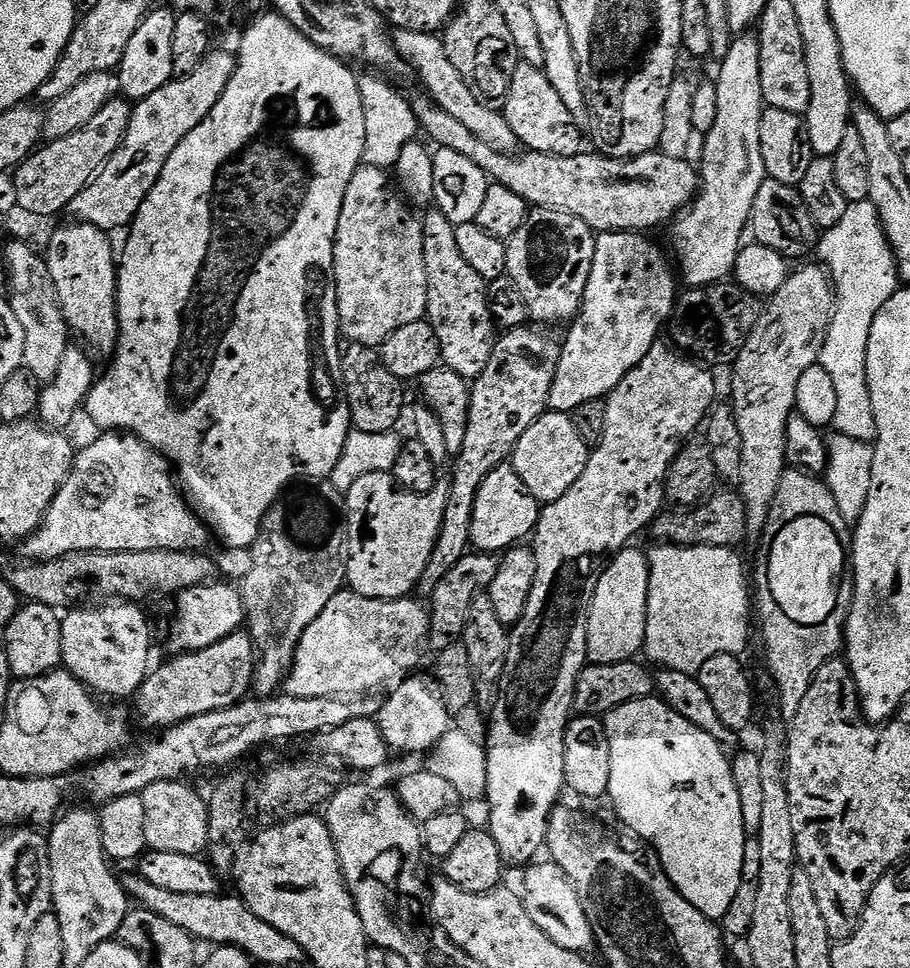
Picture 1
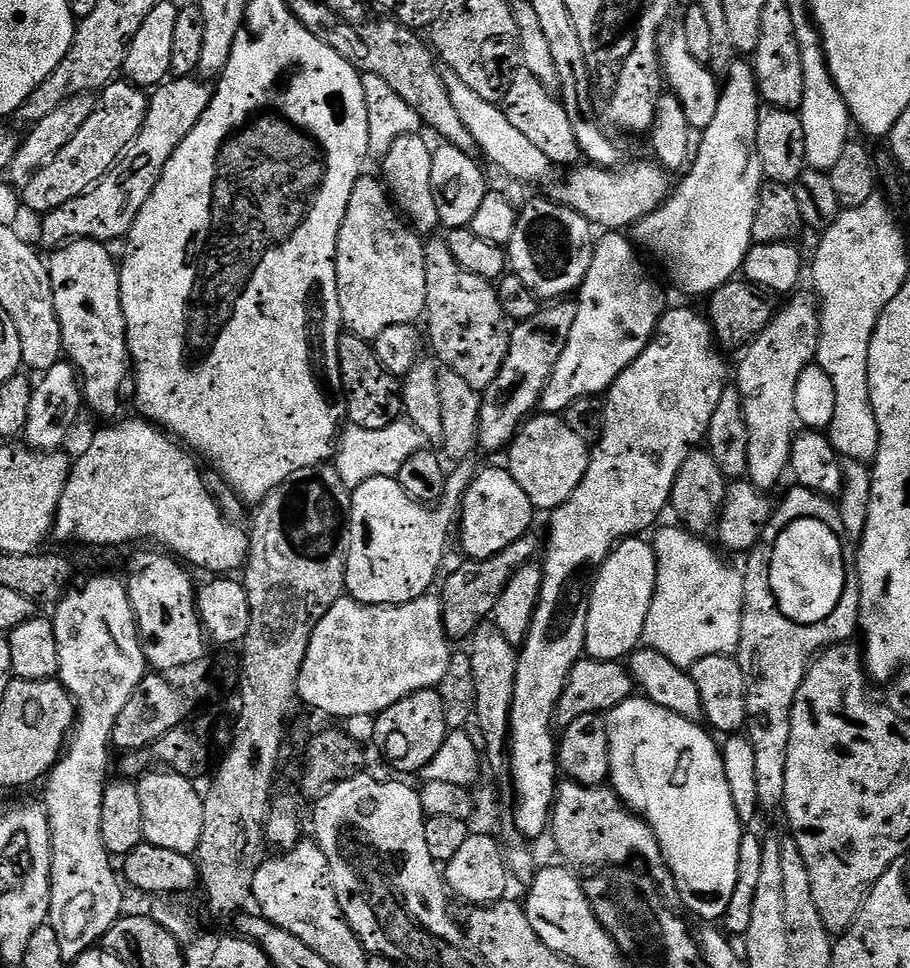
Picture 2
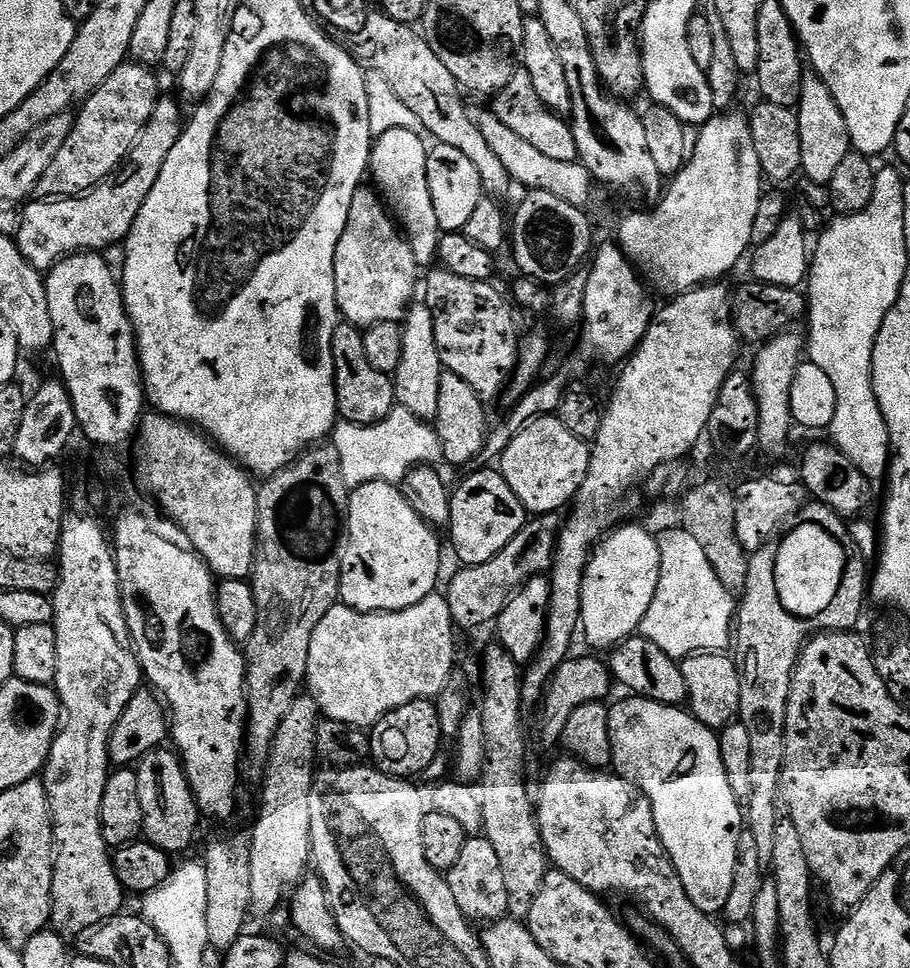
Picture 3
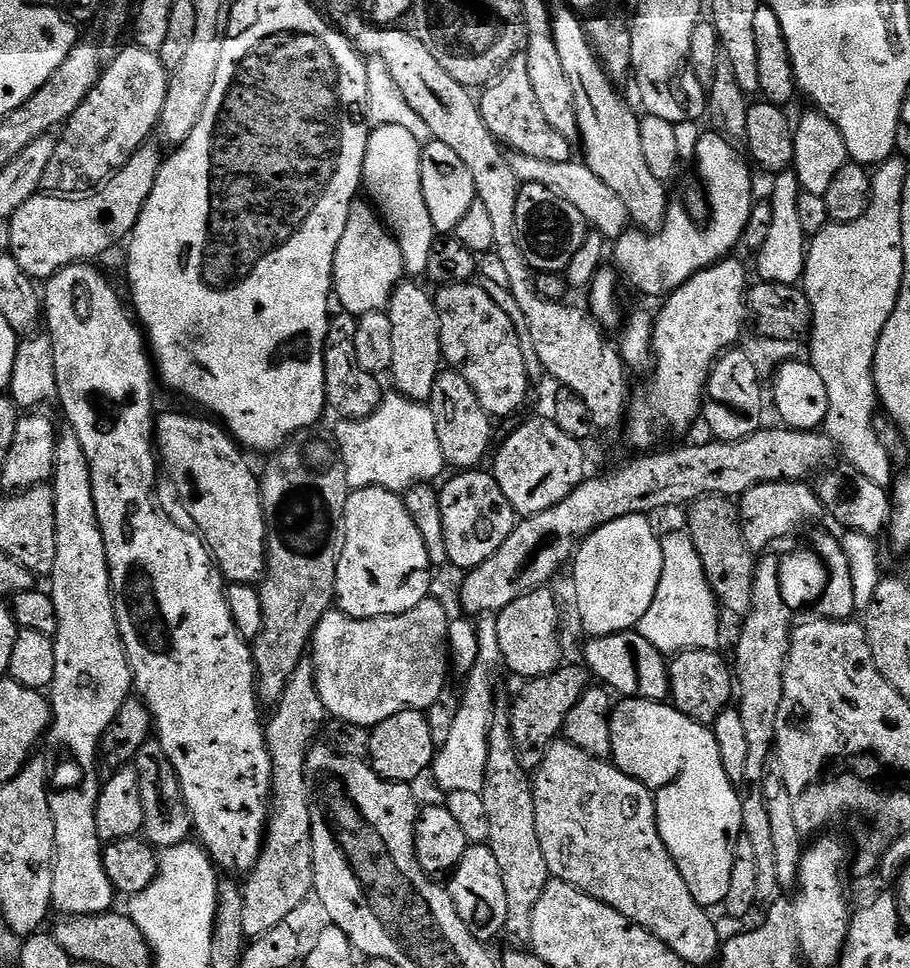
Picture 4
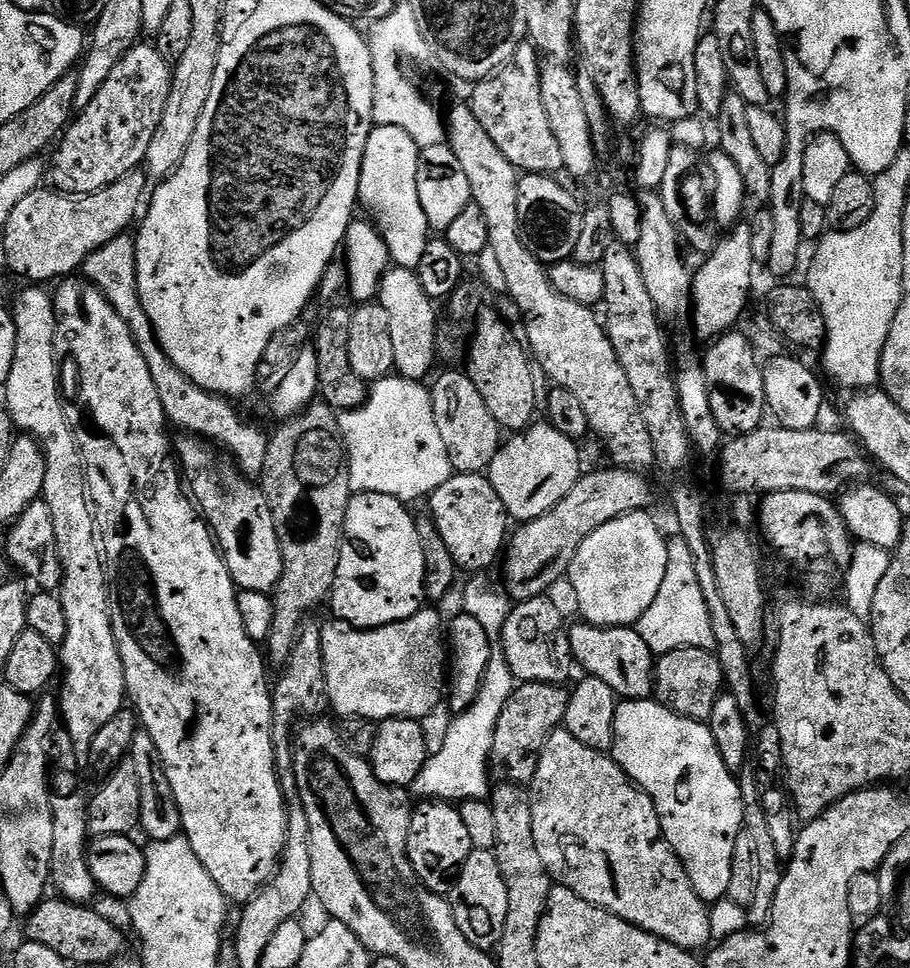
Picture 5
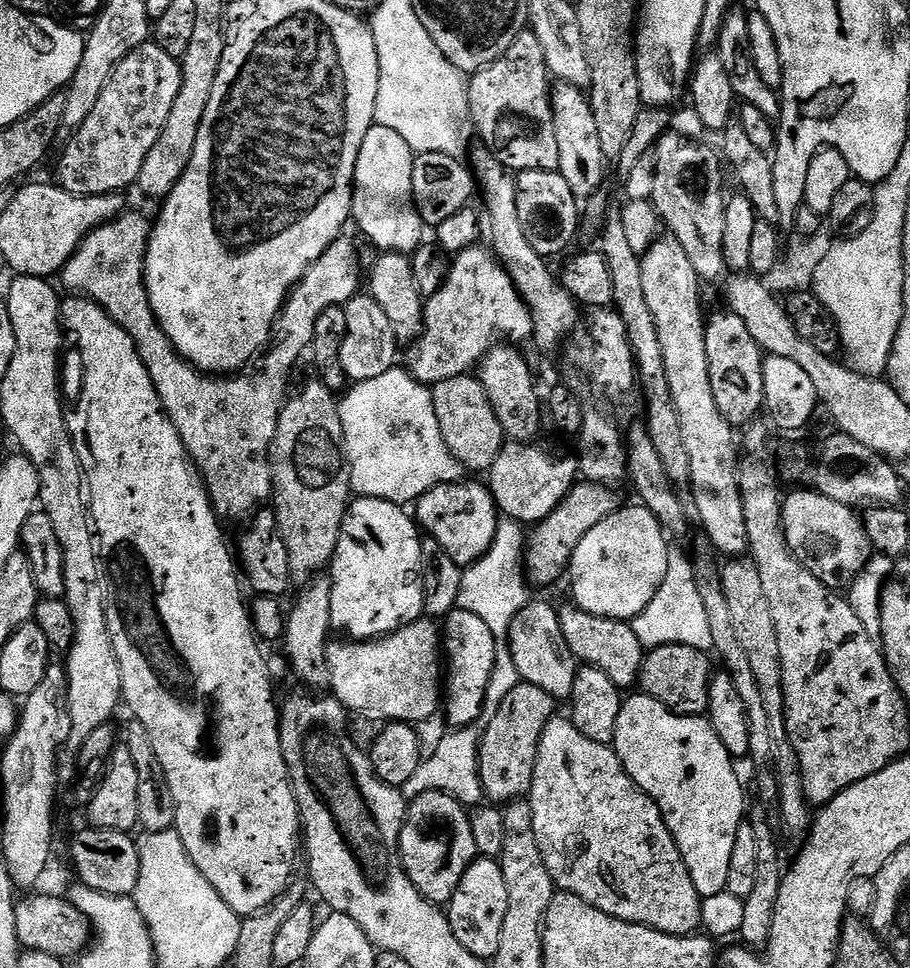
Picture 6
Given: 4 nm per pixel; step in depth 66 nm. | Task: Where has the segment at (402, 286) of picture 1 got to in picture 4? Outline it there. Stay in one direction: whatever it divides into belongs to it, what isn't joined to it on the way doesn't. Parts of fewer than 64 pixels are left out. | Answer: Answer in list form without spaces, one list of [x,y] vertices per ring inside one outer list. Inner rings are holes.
[[[357,202],[350,210],[350,218],[346,218],[346,230],[342,230],[342,242],[338,242],[338,250],[334,254],[332,267],[332,286],[334,300],[340,303],[343,311],[357,318],[371,312],[383,312],[387,309],[394,290],[405,279],[402,250],[398,250],[398,242],[388,231],[388,225],[380,219],[380,213],[368,202]]]

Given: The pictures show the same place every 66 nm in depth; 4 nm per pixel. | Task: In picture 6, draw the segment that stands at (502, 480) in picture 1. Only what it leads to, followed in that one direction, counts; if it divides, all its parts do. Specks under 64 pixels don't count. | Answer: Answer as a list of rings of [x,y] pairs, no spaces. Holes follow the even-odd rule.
[[[483,483],[440,484],[415,501],[414,519],[421,529],[462,566],[476,564],[488,553],[494,542],[502,513],[496,506],[496,499]]]

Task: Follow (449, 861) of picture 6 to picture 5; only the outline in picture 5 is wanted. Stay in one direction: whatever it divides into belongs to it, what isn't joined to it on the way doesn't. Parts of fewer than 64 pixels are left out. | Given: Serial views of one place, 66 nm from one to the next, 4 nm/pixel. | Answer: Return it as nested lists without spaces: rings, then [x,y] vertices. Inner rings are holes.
[[[428,798],[413,807],[408,835],[408,861],[424,887],[431,892],[447,893],[456,883],[456,875],[472,851],[470,830],[466,830],[466,822],[462,822],[462,814],[455,803]]]

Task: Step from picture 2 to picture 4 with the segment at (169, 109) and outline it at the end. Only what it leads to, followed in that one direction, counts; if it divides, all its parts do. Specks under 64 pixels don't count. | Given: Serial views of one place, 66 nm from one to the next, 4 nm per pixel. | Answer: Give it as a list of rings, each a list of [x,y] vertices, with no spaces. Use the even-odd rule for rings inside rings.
[[[156,142],[143,144],[126,166],[87,194],[71,198],[63,194],[37,194],[30,202],[18,206],[10,221],[10,238],[6,244],[24,273],[33,281],[47,282],[63,268],[77,262],[96,262],[115,244],[123,245],[132,235],[142,206],[146,206],[146,198],[150,198],[150,190],[154,190],[162,163],[159,147]]]

